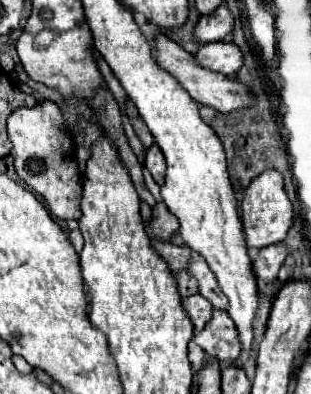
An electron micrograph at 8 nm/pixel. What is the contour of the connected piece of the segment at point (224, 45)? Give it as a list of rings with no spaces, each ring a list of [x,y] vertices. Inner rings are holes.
[[[210,42],[210,44],[204,44],[194,56],[200,62],[200,66],[222,72],[226,76],[236,76],[236,72],[244,64],[242,50],[234,42]]]

